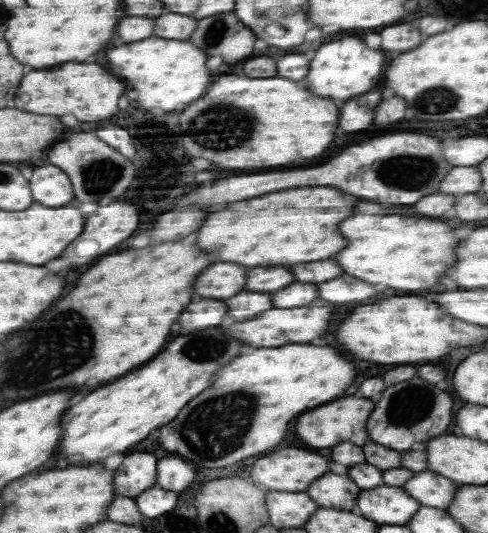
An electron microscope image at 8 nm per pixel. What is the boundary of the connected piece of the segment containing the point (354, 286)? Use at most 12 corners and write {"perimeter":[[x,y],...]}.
{"perimeter":[[348,274],[322,282],[318,296],[340,304],[376,296],[370,284]]}

